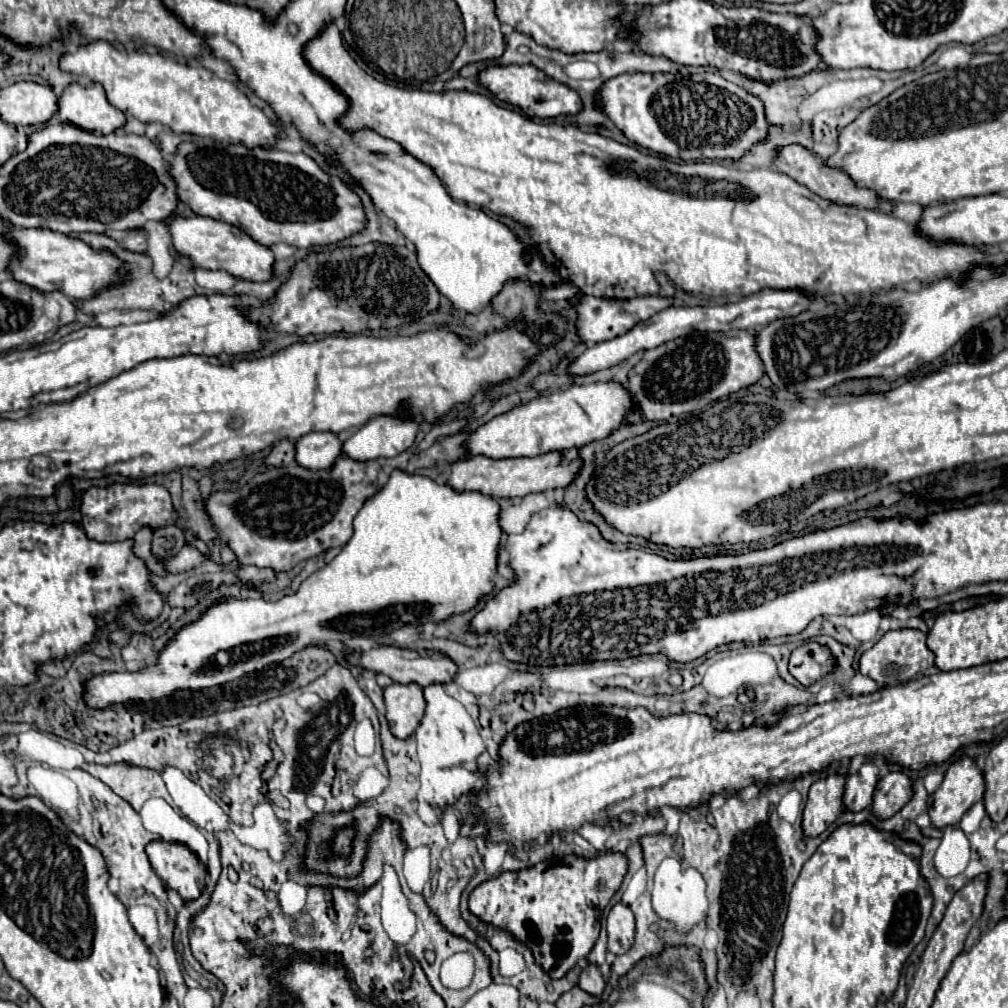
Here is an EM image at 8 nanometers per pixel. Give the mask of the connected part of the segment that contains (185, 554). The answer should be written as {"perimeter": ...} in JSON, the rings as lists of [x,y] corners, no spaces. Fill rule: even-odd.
{"perimeter":[[[181,550],[175,556],[165,560],[165,568],[167,568],[169,574],[171,572],[185,572],[189,568],[195,568],[195,566],[203,564],[203,562],[205,562],[205,558],[201,556],[199,550]]]}

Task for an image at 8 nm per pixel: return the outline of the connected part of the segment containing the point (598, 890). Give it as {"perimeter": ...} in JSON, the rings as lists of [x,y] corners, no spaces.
{"perimeter":[[[619,852],[593,860],[571,858],[569,866],[537,864],[521,872],[503,872],[479,884],[469,896],[471,914],[523,942],[533,952],[537,966],[553,980],[563,978],[581,958],[587,958],[599,938],[601,912],[627,872],[627,860]]]}

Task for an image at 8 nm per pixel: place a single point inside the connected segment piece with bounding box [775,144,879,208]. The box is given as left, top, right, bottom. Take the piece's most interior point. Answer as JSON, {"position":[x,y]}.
{"position":[795,161]}

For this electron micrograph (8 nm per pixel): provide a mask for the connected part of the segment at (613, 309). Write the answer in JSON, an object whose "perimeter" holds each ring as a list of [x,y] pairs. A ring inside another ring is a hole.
{"perimeter":[[[645,296],[645,298],[629,298],[629,300],[603,300],[603,298],[583,298],[579,304],[579,318],[577,318],[577,332],[583,340],[589,342],[603,342],[611,340],[615,336],[625,334],[635,324],[649,320],[655,312],[661,312],[675,304],[675,298],[663,298],[663,296]]]}

